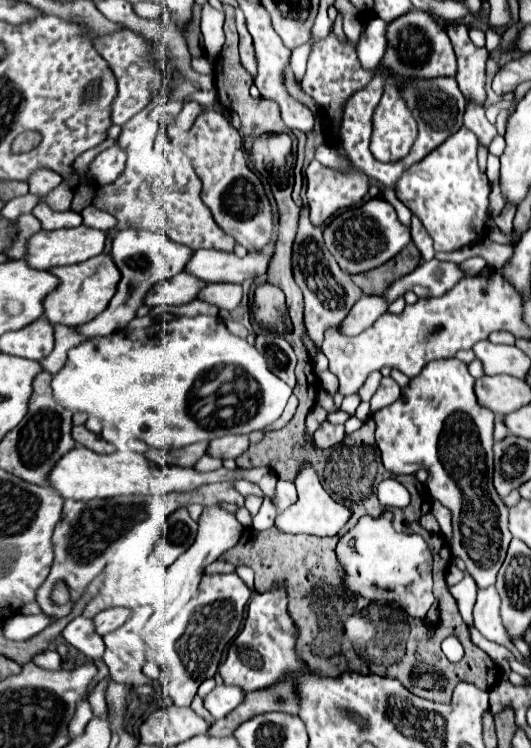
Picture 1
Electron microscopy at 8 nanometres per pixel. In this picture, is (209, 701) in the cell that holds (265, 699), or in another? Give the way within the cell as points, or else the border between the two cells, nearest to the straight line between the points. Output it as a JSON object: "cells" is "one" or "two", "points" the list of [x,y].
{"cells":"two","points":[[216,721],[225,718],[236,706],[239,706],[241,701],[247,696],[247,693]]}

